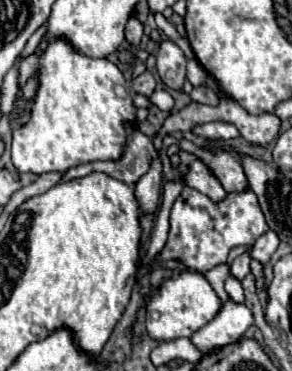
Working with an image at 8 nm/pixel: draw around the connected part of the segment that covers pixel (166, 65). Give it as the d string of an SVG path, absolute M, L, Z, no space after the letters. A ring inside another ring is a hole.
M172 39L160 41L160 49L156 55L156 69L168 87L176 91L182 89L182 83L186 81L186 57Z

